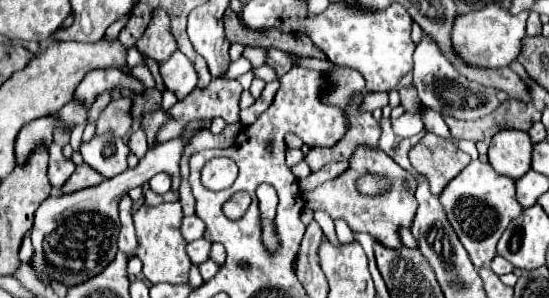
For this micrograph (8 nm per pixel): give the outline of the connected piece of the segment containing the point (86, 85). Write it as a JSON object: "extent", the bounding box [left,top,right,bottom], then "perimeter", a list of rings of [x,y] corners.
{"extent":[75,68,143,106],"perimeter":[[[109,68],[109,70],[91,70],[81,80],[75,96],[83,98],[83,102],[87,106],[91,106],[91,102],[99,96],[99,92],[103,92],[105,88],[115,88],[115,86],[125,86],[125,88],[131,88],[135,92],[143,90],[143,86],[131,74],[123,74],[117,68]]]}

